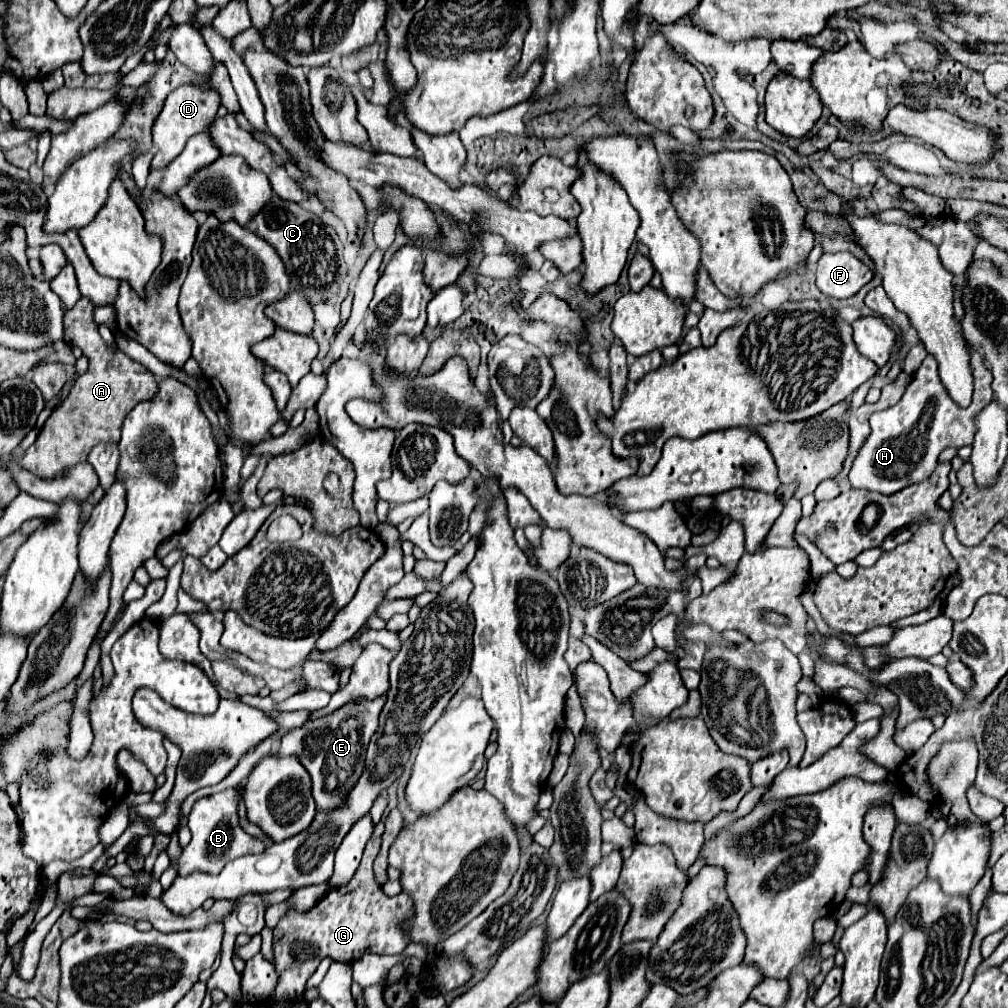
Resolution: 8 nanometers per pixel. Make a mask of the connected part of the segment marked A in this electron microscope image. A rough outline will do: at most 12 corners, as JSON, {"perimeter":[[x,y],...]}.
{"perimeter":[[91,301],[65,311],[65,343],[89,369],[21,465],[41,479],[119,441],[157,379],[111,351]]}

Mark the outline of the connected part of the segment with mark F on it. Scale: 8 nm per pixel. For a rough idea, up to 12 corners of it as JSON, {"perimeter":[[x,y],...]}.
{"perimeter":[[825,253],[817,287],[853,297],[873,271],[851,253]]}

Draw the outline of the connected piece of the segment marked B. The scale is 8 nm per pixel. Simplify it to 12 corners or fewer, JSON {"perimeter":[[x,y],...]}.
{"perimeter":[[245,789],[195,801],[193,837],[179,875],[217,875],[225,863],[263,853],[245,833],[237,807]]}

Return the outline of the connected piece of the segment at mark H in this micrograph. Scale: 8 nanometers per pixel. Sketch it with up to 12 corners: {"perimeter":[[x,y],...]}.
{"perimeter":[[967,345],[973,401],[927,355],[897,405],[871,415],[849,485],[893,495],[973,443],[991,371]]}

